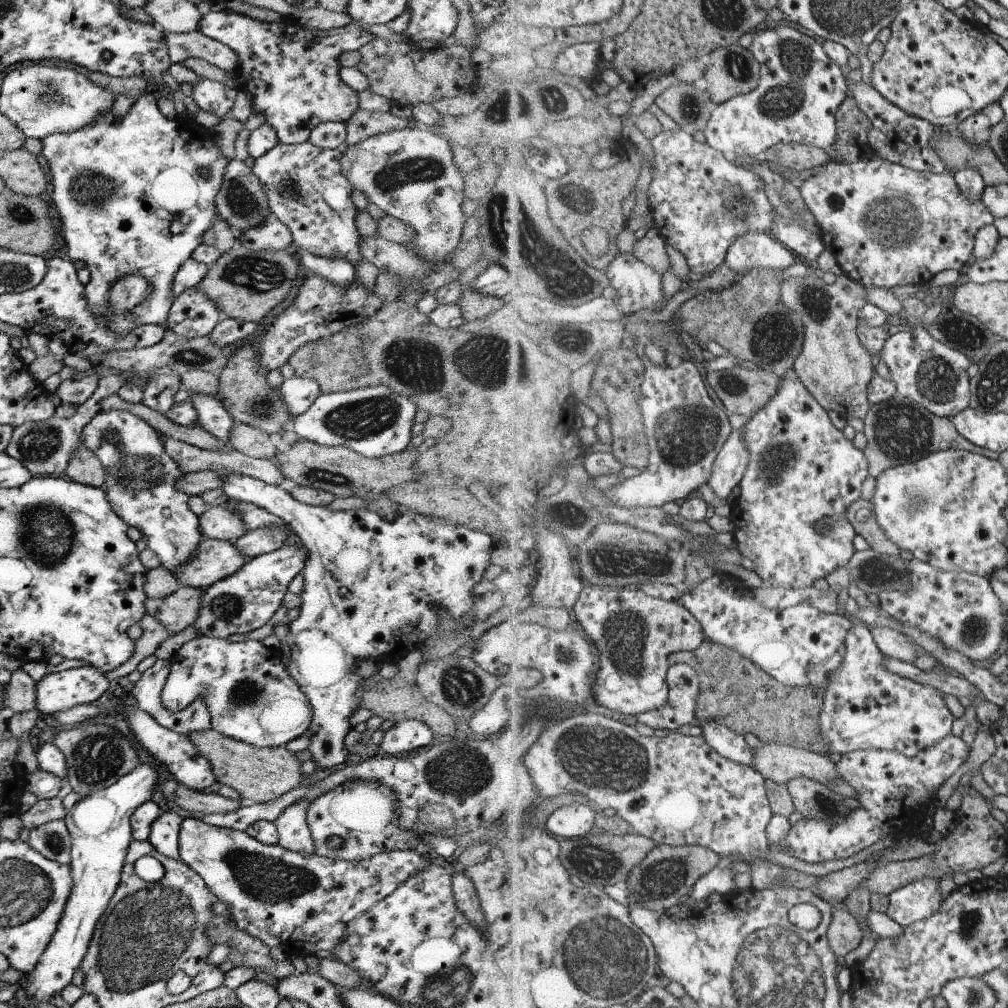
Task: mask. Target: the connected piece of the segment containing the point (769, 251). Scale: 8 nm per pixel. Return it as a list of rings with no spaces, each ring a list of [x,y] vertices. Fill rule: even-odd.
[[[765,231],[743,233],[733,241],[726,256],[726,264],[738,272],[739,277],[740,270],[744,268],[748,268],[748,271],[753,267],[783,270],[793,266],[798,260],[798,256],[790,248]]]

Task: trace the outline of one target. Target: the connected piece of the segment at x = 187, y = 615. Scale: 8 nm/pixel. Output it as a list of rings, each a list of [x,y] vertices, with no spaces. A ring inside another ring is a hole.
[[[181,586],[161,599],[153,617],[169,634],[177,634],[195,620],[201,593],[199,588]]]

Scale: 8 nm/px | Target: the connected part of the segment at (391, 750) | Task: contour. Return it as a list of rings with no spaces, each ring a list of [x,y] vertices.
[[[407,719],[393,724],[384,732],[381,743],[377,747],[387,754],[397,754],[413,748],[421,748],[433,740],[431,729],[415,719]]]

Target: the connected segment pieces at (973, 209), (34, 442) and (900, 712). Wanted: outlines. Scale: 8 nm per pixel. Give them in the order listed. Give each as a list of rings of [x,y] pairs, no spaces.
[[[876,155],[870,159],[858,160],[856,163],[839,163],[831,159],[827,163],[819,165],[815,169],[814,175],[805,180],[799,189],[805,199],[806,207],[816,216],[820,224],[821,237],[826,249],[835,256],[836,263],[838,263],[843,273],[867,287],[891,287],[903,286],[905,284],[918,284],[922,286],[925,282],[931,280],[933,276],[943,272],[943,270],[955,269],[962,272],[965,266],[973,259],[977,233],[984,226],[993,225],[996,221],[993,213],[982,200],[972,201],[965,198],[957,184],[955,173],[935,174],[928,171],[912,170]]]
[[[117,374],[108,375],[99,379],[93,394],[84,403],[75,408],[74,414],[70,418],[60,419],[52,416],[40,423],[31,421],[19,426],[13,426],[13,432],[4,451],[10,457],[19,461],[33,477],[61,474],[65,470],[71,451],[81,442],[82,428],[100,410],[100,401],[116,393],[119,387],[124,384],[124,380],[124,374],[121,376]]]
[[[854,622],[849,631],[847,652],[840,670],[830,675],[832,683],[826,690],[824,710],[821,713],[822,742],[831,753],[846,755],[867,749],[889,749],[916,757],[920,750],[927,749],[951,734],[953,714],[945,704],[945,696],[931,685],[899,676],[886,667],[886,654],[881,652],[867,623]]]

